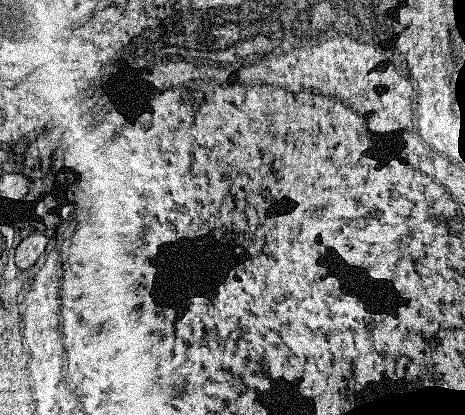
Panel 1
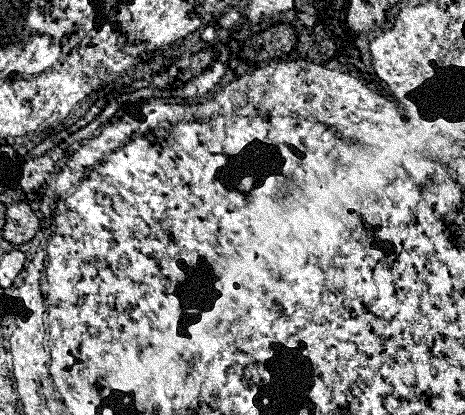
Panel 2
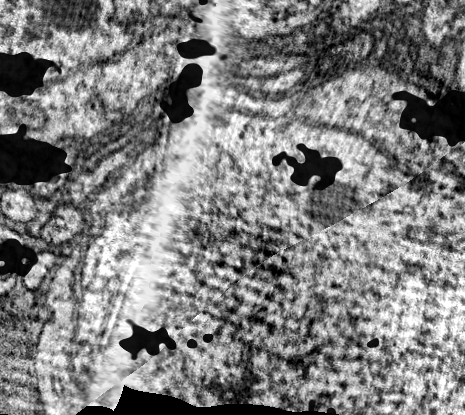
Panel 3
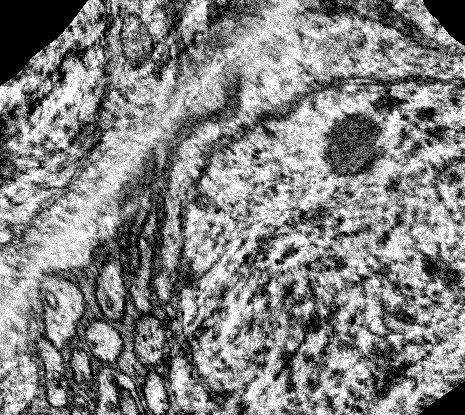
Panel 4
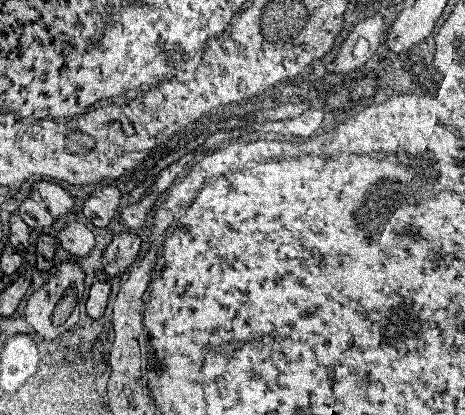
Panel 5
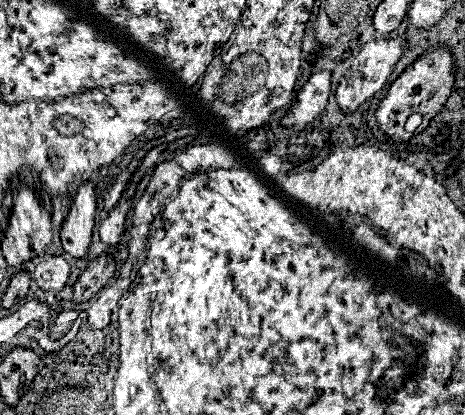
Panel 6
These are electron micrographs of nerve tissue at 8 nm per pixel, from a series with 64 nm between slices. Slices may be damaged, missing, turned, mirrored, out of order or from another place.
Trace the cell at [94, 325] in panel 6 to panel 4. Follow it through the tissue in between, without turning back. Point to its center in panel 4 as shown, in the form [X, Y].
[155, 396]

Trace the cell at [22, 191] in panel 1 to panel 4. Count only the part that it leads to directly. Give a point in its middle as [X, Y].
[104, 343]

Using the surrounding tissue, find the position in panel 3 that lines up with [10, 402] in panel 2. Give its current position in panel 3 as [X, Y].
[27, 400]

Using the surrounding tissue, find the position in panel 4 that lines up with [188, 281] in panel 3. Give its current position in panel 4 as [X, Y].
[284, 294]

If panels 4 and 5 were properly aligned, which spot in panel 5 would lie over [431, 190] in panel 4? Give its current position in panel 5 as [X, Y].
[438, 258]

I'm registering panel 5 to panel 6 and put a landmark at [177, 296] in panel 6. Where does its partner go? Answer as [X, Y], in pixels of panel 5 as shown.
[170, 304]

